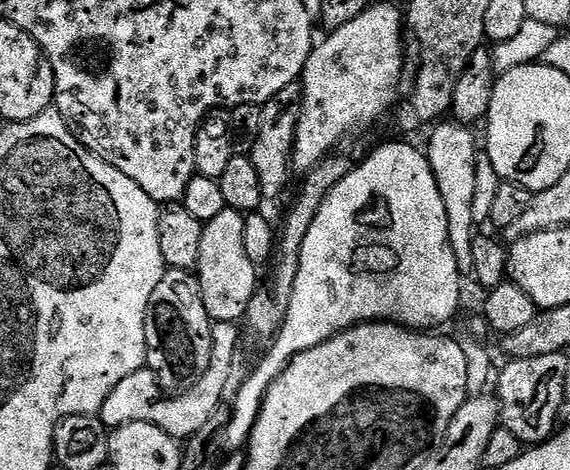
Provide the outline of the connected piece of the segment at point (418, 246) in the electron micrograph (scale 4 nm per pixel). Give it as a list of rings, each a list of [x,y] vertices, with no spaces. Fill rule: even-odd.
[[[387,143],[384,147],[379,147],[363,164],[352,166],[352,169],[344,179],[339,182],[325,197],[325,205],[317,213],[317,218],[313,220],[313,225],[309,228],[309,233],[305,233],[305,245],[301,245],[301,261],[297,269],[297,281],[293,285],[293,293],[289,301],[289,313],[279,334],[275,336],[273,345],[267,351],[267,356],[260,361],[255,372],[244,381],[239,387],[239,396],[235,399],[235,412],[227,419],[227,428],[223,431],[223,439],[231,446],[230,450],[235,453],[242,452],[247,443],[251,440],[253,425],[261,413],[263,397],[269,385],[281,374],[287,362],[294,355],[305,353],[305,349],[313,349],[325,341],[329,341],[334,335],[340,335],[342,331],[348,331],[350,327],[357,327],[361,323],[396,323],[398,327],[406,327],[413,331],[430,332],[432,329],[443,329],[443,326],[454,317],[459,311],[459,266],[457,257],[453,257],[453,249],[449,245],[449,221],[445,213],[445,201],[441,201],[441,193],[437,189],[437,181],[433,177],[433,169],[429,165],[426,154],[415,147],[410,147],[407,143]]]

